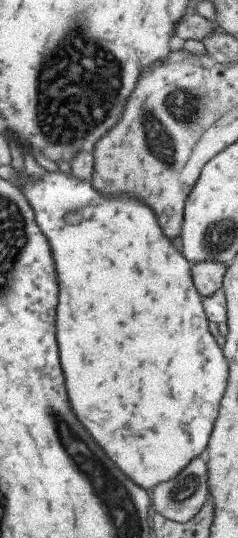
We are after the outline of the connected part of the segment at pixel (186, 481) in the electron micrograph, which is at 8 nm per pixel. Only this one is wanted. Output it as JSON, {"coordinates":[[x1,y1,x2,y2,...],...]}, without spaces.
{"coordinates":[[195,457,173,481,159,483,150,489,155,514,174,522,186,522,205,505,205,459]]}

